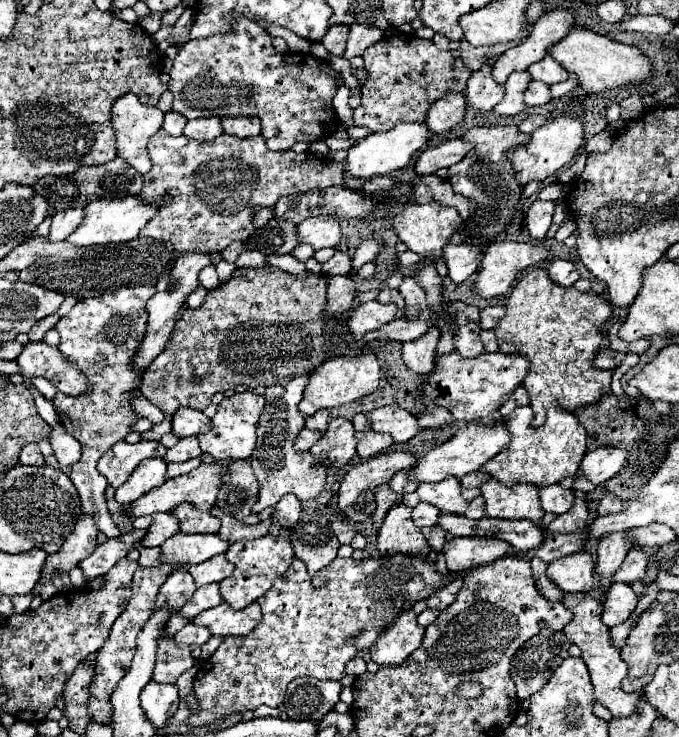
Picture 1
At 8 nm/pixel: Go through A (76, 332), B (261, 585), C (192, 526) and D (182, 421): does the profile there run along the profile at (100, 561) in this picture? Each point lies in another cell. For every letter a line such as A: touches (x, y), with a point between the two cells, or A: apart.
A: touches (113, 538)
B: apart
C: apart
D: apart

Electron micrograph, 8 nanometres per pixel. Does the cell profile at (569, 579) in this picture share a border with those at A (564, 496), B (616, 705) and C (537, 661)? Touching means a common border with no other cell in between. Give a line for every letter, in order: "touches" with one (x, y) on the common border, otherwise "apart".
A: apart
B: touches (575, 591)
C: apart

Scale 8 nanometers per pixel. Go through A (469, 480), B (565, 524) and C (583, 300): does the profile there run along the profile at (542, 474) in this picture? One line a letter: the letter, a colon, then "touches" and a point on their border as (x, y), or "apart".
A: touches (485, 472)
B: apart
C: touches (545, 415)

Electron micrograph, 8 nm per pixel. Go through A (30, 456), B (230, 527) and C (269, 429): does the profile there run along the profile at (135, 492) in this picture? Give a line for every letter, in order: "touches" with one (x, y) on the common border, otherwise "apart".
A: apart
B: apart
C: apart

